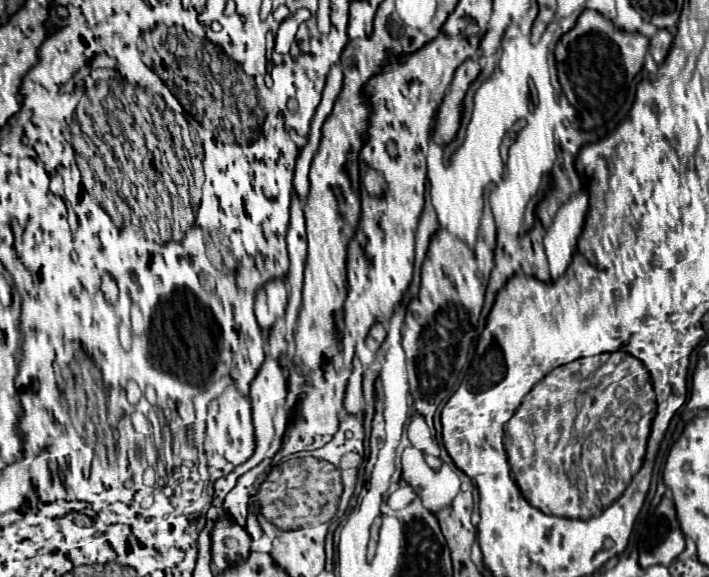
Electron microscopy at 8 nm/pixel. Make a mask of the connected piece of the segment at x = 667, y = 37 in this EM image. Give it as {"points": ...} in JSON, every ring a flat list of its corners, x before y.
{"points":[[658,30,650,38,650,54,652,54,656,64,660,64,666,58,666,54,670,50,670,44,672,44,672,34,668,30]]}

